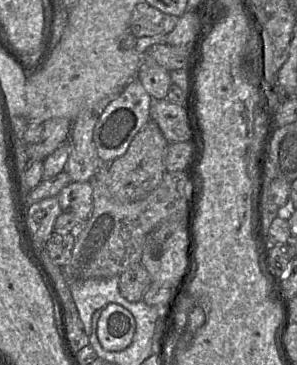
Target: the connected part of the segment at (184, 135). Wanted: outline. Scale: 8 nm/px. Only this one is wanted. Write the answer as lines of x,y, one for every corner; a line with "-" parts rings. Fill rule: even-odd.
152,99
150,118
159,126
168,143
192,140
193,128
189,114
183,106
167,99

